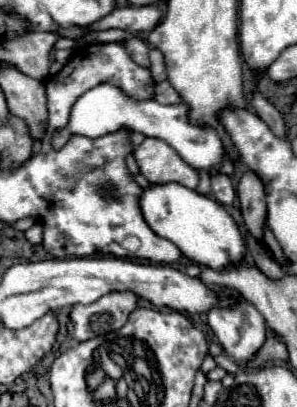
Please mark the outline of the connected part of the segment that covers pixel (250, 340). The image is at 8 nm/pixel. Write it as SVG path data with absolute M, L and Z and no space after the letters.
M240 299L234 307L210 309L208 325L218 337L224 353L240 367L248 365L266 341L264 317L244 299Z

